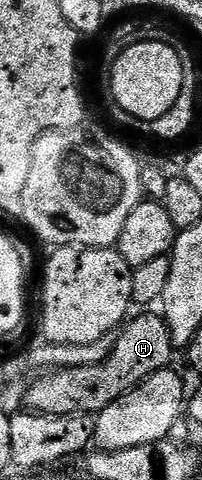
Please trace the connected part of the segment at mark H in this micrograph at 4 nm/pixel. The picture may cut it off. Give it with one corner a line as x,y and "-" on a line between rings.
140,312
136,319
133,317
120,330
117,346
101,363
88,367
49,369
41,373
39,375
41,378
28,390
27,409
38,414
54,416
67,414
95,416
110,404
114,404
114,400
118,400
126,392
130,392
135,386
140,386
154,372
169,369
173,365
172,353
174,353
170,332
163,317
159,313
152,313
156,312

